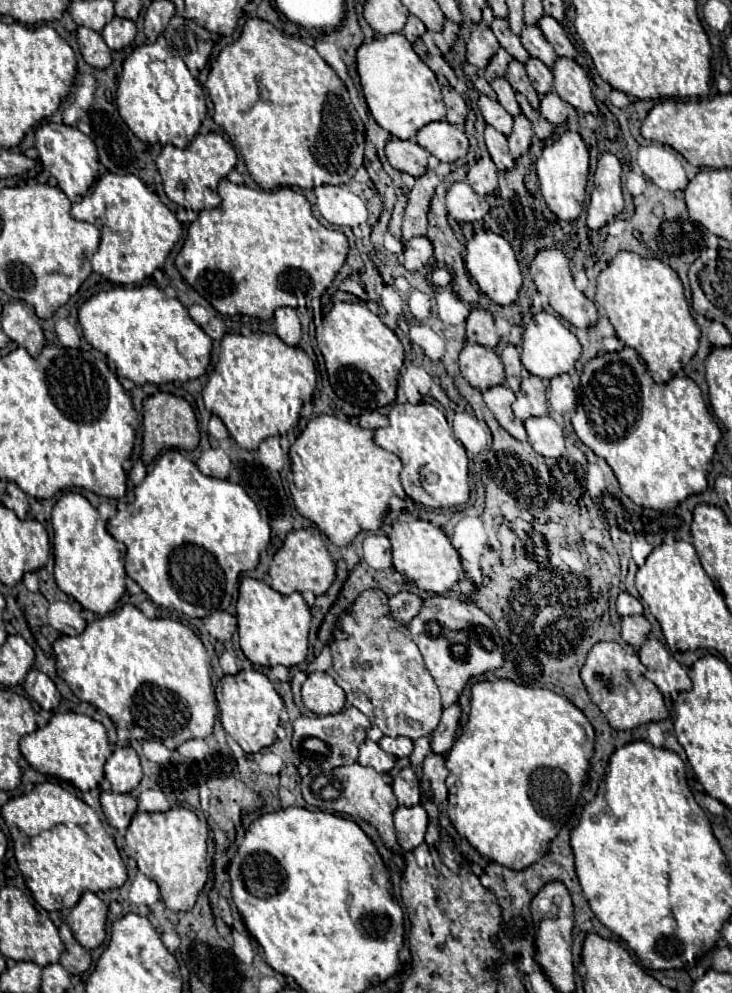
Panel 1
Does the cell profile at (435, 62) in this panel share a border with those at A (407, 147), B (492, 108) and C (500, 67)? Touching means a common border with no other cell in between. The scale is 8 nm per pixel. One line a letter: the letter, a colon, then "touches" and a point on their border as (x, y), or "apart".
A: apart
B: apart
C: apart

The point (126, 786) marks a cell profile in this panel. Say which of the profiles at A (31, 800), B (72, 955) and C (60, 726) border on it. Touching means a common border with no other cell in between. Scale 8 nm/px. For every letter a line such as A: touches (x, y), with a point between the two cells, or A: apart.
A: apart
B: apart
C: touches (105, 762)

